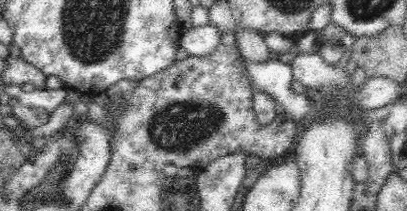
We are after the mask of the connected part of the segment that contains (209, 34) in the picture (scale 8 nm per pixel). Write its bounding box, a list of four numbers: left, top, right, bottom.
[181,24,221,56]

